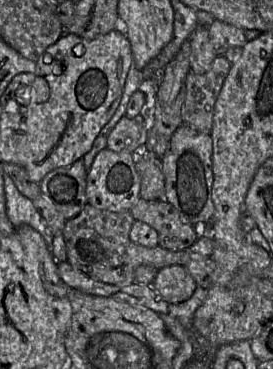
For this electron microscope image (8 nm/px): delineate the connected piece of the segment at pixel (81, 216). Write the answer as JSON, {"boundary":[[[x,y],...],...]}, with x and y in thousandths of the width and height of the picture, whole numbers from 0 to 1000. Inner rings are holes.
{"boundary":[[[315,553],[275,588],[242,599],[231,640],[245,707],[322,751],[392,770],[458,775],[495,764],[495,729],[513,718],[560,721],[586,732],[626,718],[670,718],[707,686],[769,696],[784,675],[777,640],[740,640],[692,672],[630,680],[590,669],[535,669],[476,648],[476,623],[495,593],[476,572],[407,575]]]}

